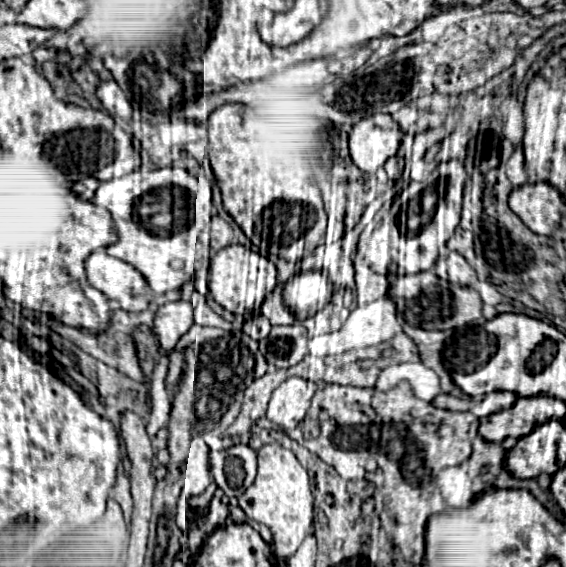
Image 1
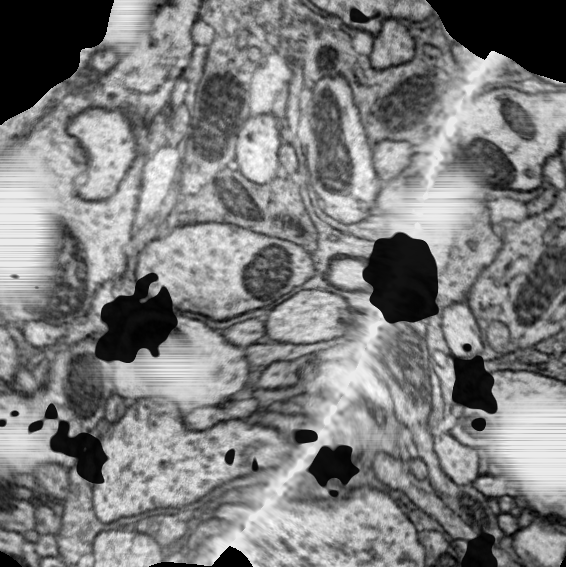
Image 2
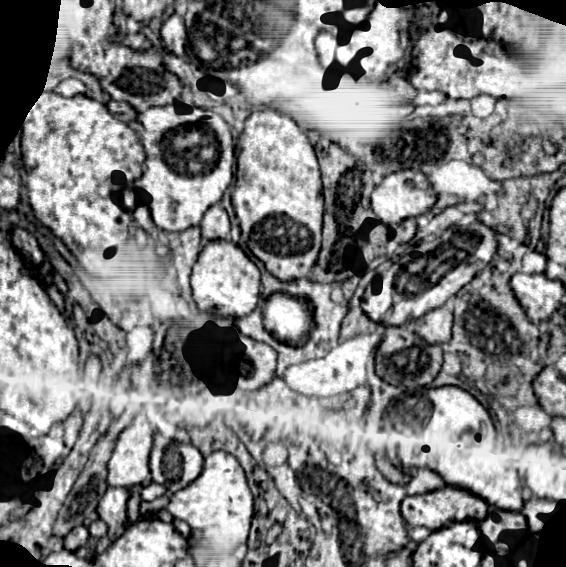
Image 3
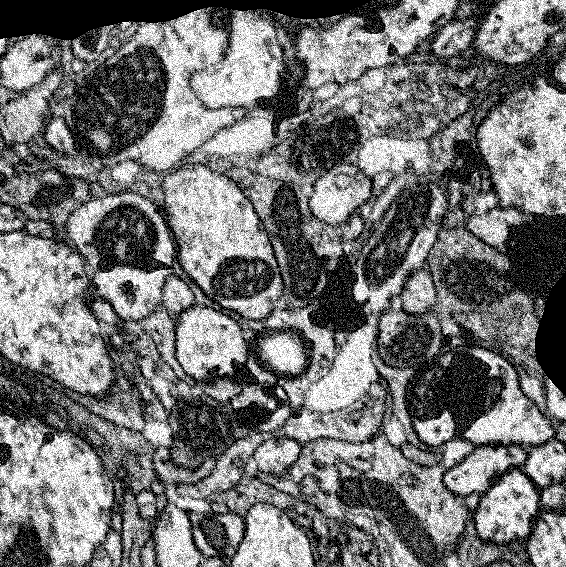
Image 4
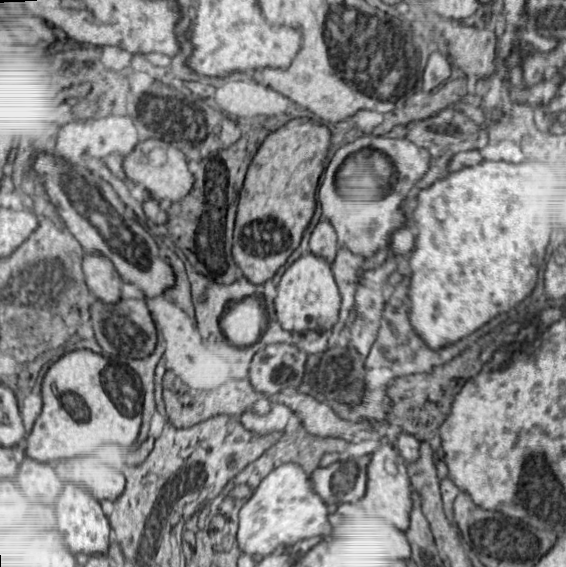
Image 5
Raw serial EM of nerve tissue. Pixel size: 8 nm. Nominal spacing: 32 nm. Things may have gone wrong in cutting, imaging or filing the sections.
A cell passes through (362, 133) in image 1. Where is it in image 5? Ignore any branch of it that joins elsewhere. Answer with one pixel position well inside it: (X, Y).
(166, 184)

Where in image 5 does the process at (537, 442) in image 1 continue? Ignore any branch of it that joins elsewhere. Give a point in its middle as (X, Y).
(83, 525)

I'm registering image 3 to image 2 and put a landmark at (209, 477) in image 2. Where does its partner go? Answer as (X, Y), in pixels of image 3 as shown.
(61, 219)

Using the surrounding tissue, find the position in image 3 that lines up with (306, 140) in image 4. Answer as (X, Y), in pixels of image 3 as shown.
(396, 136)

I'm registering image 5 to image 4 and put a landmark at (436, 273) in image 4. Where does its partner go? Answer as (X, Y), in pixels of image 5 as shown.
(79, 266)

